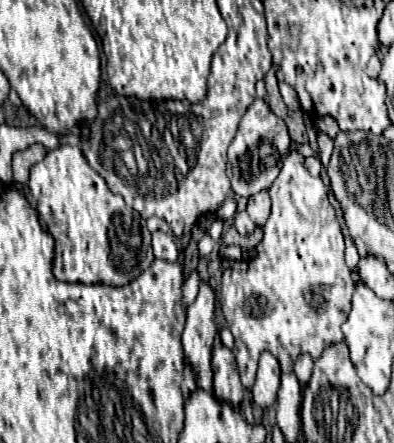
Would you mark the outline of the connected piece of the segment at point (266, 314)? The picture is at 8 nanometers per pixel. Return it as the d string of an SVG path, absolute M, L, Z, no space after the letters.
M293 150L285 158L281 174L269 188L269 194L273 204L271 216L263 226L265 236L257 246L255 260L249 262L245 274L235 270L225 270L223 286L221 286L221 310L235 338L233 354L237 358L241 384L245 388L253 386L257 360L263 350L275 354L279 364L287 368L287 372L291 372L297 356L303 354L303 344L305 344L305 352L309 352L313 358L319 358L319 354L329 344L343 340L341 324L345 322L351 310L351 296L355 290L355 282L351 280L351 272L343 260L345 246L335 218L335 210L327 200L321 178L315 178L307 172L305 158L297 150Z

